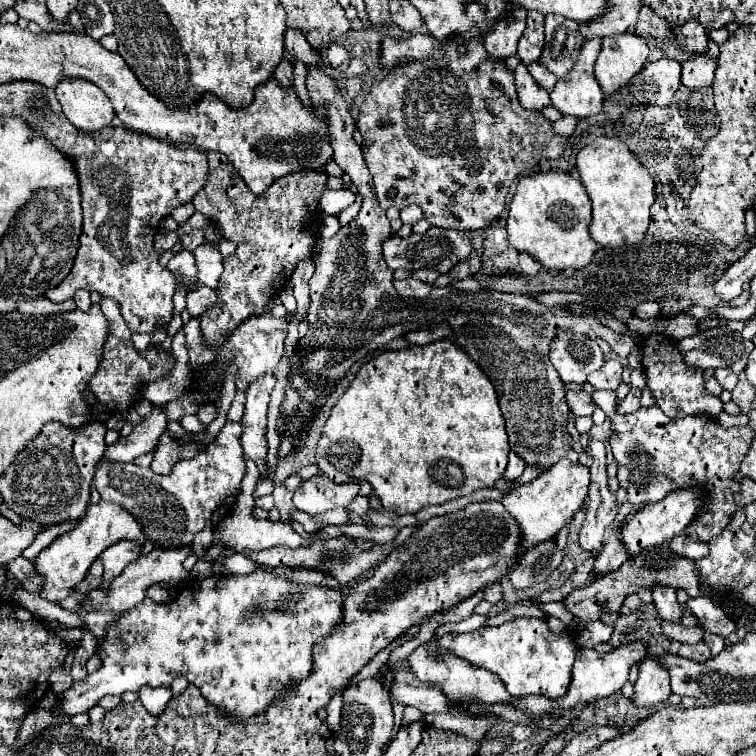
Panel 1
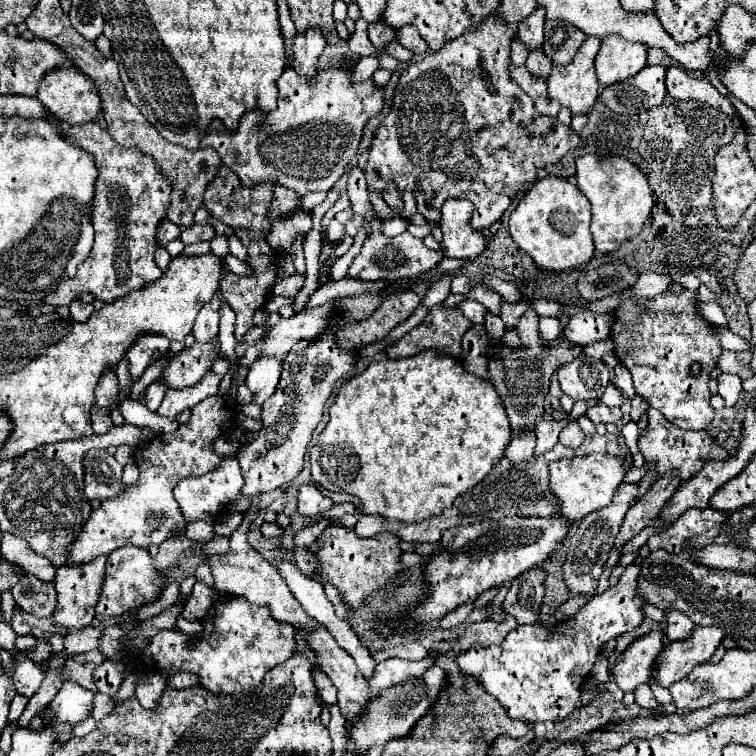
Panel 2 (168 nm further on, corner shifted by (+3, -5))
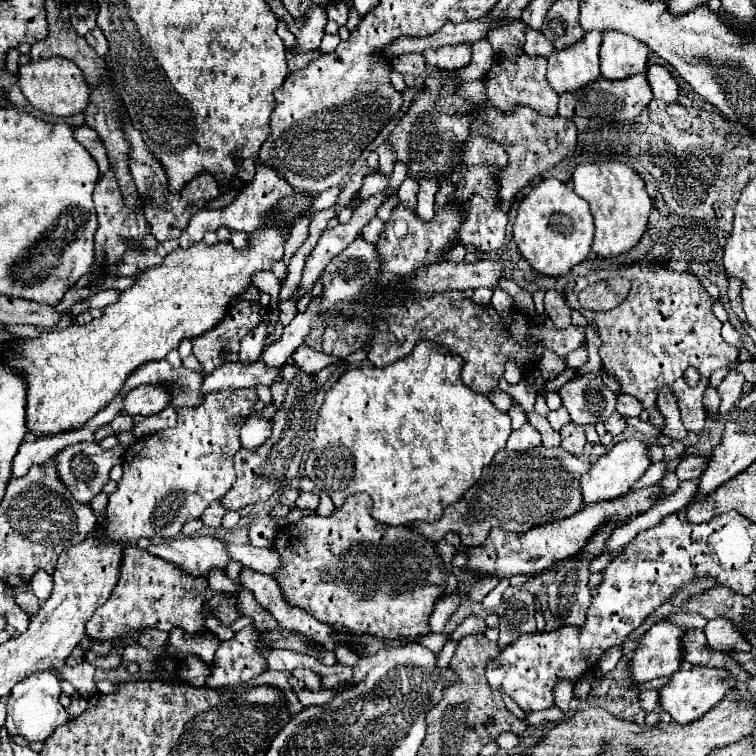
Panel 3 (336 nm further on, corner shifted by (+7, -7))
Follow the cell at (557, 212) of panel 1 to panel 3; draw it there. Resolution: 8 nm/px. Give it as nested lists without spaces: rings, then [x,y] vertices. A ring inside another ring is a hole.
[[[546,179],[534,187],[520,203],[514,221],[514,241],[522,257],[542,275],[566,275],[572,265],[582,263],[594,239],[594,219],[588,203],[578,197],[566,183]]]

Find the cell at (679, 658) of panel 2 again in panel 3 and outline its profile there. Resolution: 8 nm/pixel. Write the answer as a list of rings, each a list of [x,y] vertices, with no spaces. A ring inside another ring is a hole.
[[[712,619],[704,627],[706,643],[714,651],[750,651],[750,643],[736,631],[728,619]]]

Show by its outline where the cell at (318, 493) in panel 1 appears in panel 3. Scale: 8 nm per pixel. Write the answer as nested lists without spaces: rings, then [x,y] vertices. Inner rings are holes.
[[[300,493],[300,497],[296,499],[296,507],[300,507],[300,509],[310,509],[310,511],[314,511],[316,507],[318,507],[318,495],[316,493]]]

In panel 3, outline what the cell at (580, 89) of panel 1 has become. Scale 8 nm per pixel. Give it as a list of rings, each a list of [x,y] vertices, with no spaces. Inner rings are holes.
[[[588,31],[578,43],[564,51],[554,51],[548,57],[548,83],[562,95],[578,91],[600,77],[598,49],[602,43],[600,31]]]

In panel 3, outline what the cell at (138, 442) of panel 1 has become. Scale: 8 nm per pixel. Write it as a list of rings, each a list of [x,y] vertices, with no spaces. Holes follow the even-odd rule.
[[[258,359],[250,365],[242,365],[242,363],[224,363],[224,367],[216,367],[216,371],[212,371],[212,375],[204,377],[202,383],[202,391],[212,393],[212,391],[232,391],[232,389],[240,389],[240,387],[256,387],[258,383],[264,385],[272,385],[272,381],[276,381],[280,375],[278,369],[268,369],[264,367],[264,363]]]

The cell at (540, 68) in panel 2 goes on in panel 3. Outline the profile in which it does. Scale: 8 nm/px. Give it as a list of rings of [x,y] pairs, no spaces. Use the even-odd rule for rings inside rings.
[[[526,29],[526,45],[524,45],[524,53],[536,55],[536,57],[548,57],[548,55],[552,55],[552,51],[554,51],[552,43],[550,43],[540,31]]]

